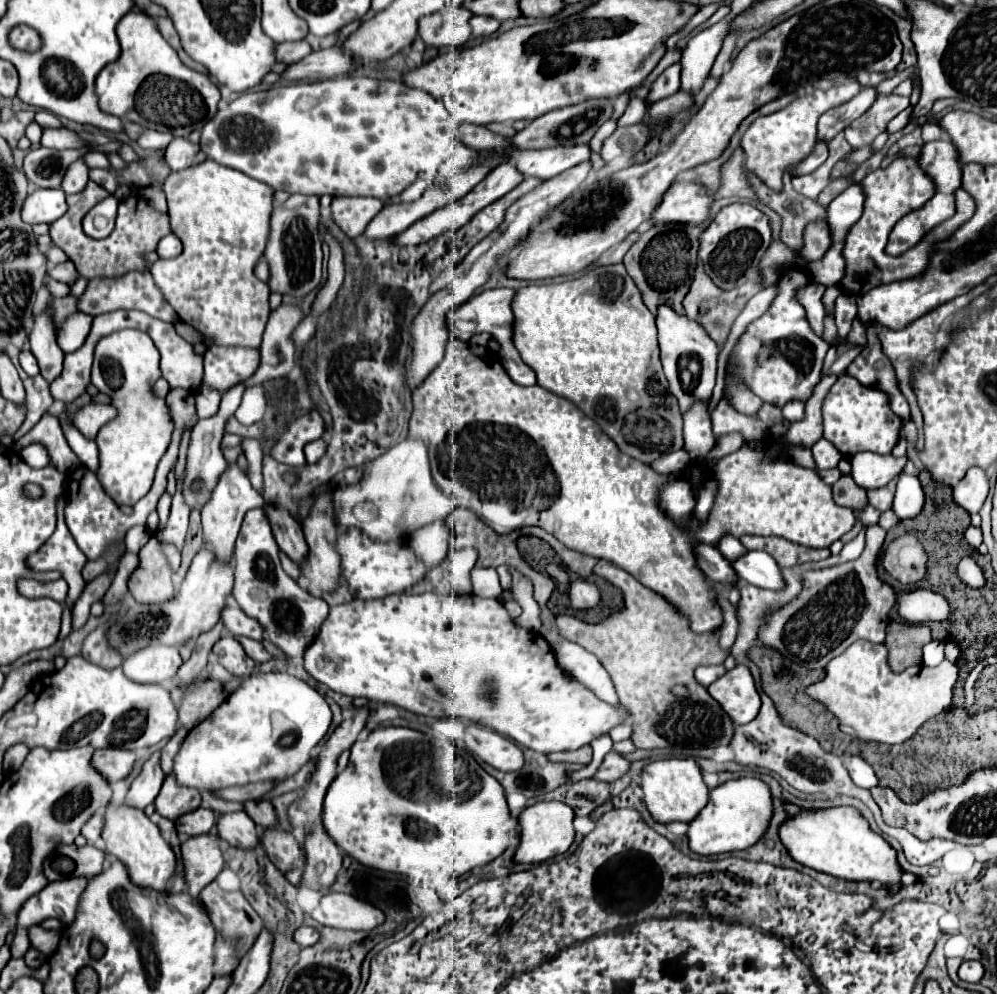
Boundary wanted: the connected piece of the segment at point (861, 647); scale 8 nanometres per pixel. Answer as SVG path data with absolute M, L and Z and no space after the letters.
M857 640L841 656L833 658L825 672L825 680L813 684L807 690L811 698L823 702L841 724L853 726L857 738L865 742L871 740L881 744L903 744L919 730L925 720L951 706L951 692L959 670L955 662L943 660L935 668L919 664L907 668L901 674L895 674L887 666L885 644Z

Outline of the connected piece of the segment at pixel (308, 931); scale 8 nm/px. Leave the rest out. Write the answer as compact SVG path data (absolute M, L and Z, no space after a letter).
M301 926L295 934L295 940L301 944L301 946L313 946L315 942L319 942L321 934L317 930L313 930L311 926Z

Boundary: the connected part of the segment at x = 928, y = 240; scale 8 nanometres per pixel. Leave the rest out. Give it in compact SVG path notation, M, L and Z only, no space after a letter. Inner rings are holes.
M897 158L893 164L889 164L887 168L879 168L869 174L862 181L863 190L865 193L865 208L863 208L863 214L855 224L853 228L849 230L847 234L847 240L845 240L845 260L847 260L847 272L859 272L861 276L865 276L867 272L875 272L881 282L891 282L891 280L903 280L903 278L909 278L909 276L915 276L919 274L919 270L925 270L927 262L929 262L929 252L931 252L931 246L937 242L937 240L945 240L949 234L953 234L953 230L965 222L967 218L973 216L973 210L975 210L975 202L973 198L963 190L959 188L957 190L957 214L951 218L951 222L945 222L941 226L937 226L931 234L927 234L923 238L923 242L919 246L915 246L913 250L893 258L889 254L885 254L885 244L887 244L887 236L891 232L891 228L895 226L895 222L905 216L907 212L915 210L915 208L921 208L925 204L925 198L931 198L935 188L933 188L933 182L929 180L929 176L925 172L919 170L917 166L917 160L911 158Z

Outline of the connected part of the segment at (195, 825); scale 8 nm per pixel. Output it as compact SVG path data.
M197 808L181 818L177 818L175 828L179 834L187 834L187 836L199 836L199 834L207 834L213 826L217 824L217 814L213 810L205 810L205 808Z

